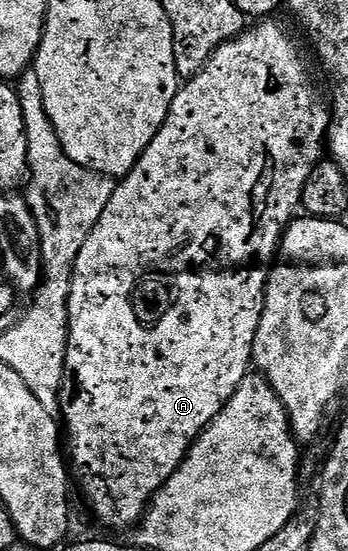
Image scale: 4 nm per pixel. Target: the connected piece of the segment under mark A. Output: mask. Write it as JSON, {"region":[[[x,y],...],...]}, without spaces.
{"region":[[[273,21],[258,22],[261,23],[258,27],[250,26],[232,41],[223,44],[207,60],[205,68],[178,90],[175,101],[171,101],[169,106],[167,121],[163,121],[159,133],[155,133],[143,157],[139,157],[135,166],[114,186],[111,201],[107,201],[107,209],[103,209],[99,221],[95,221],[95,229],[91,229],[87,241],[83,241],[79,257],[75,257],[59,415],[63,420],[64,434],[65,431],[69,434],[67,455],[71,460],[72,478],[76,486],[77,483],[81,486],[94,517],[113,531],[136,528],[144,519],[154,495],[177,472],[189,448],[197,442],[209,422],[225,408],[245,376],[250,374],[253,342],[263,313],[269,268],[273,266],[285,228],[293,222],[301,207],[301,194],[307,177],[327,155],[330,104],[321,100],[309,76],[309,63],[300,45],[279,24],[269,22]]]}

